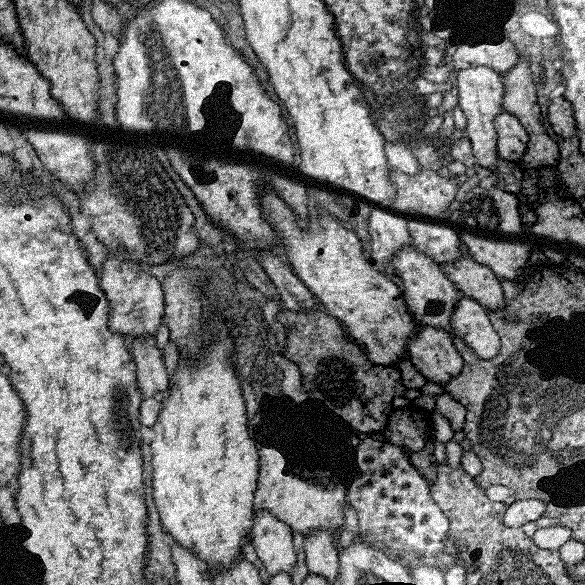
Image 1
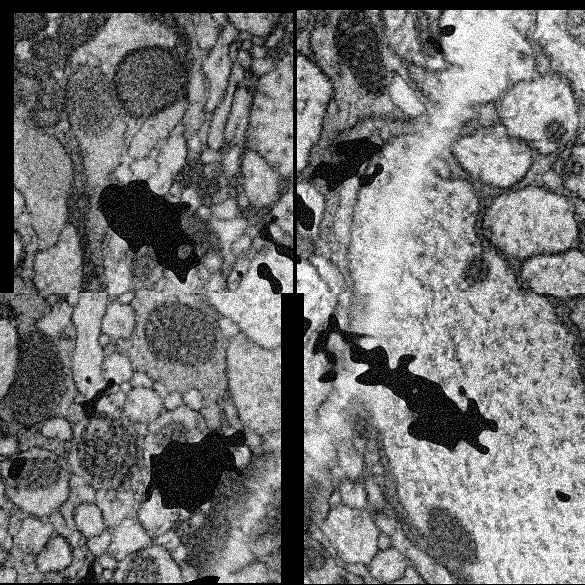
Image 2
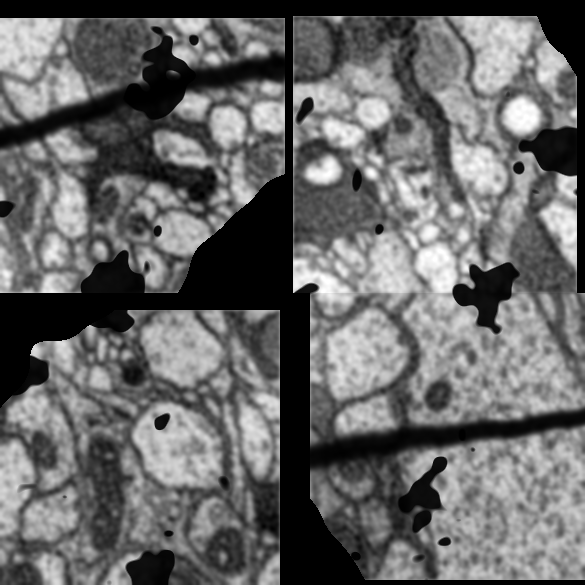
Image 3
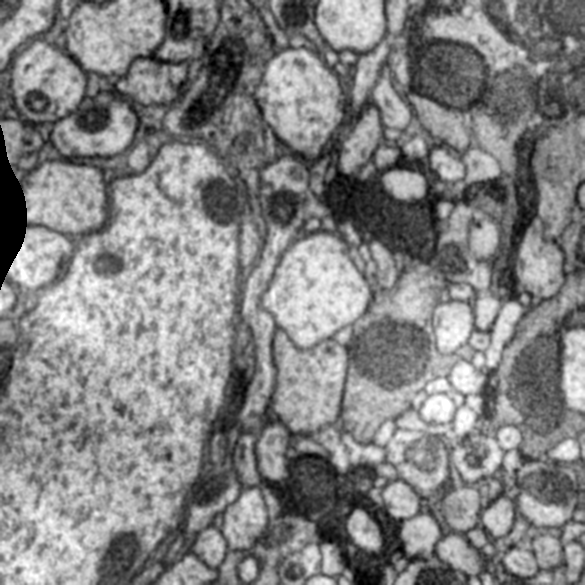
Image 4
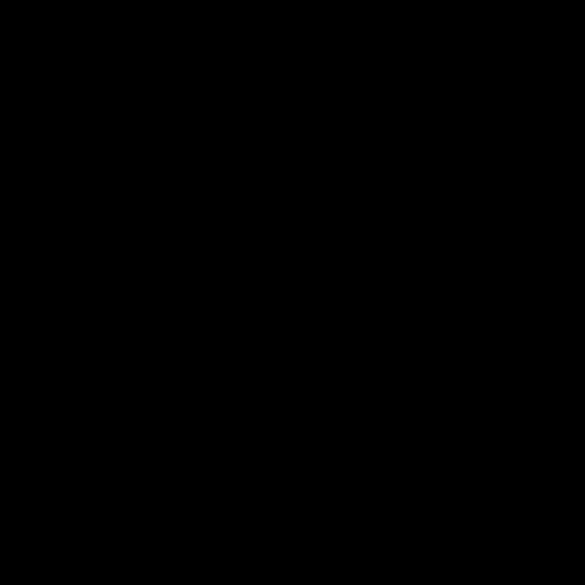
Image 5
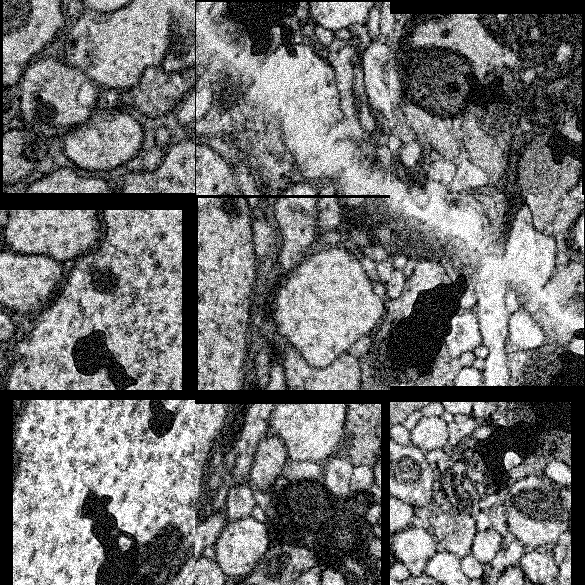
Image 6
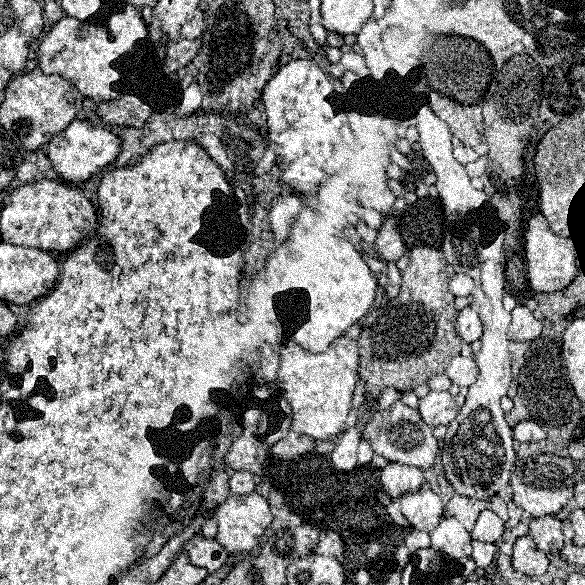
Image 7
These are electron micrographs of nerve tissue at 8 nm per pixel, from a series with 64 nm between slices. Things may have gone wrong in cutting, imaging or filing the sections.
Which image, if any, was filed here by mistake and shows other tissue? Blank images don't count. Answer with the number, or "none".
1

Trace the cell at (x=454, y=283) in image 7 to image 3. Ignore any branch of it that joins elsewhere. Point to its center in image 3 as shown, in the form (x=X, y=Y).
(x=431, y=231)

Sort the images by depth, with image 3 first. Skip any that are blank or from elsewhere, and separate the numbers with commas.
3, 4, 6, 2, 7

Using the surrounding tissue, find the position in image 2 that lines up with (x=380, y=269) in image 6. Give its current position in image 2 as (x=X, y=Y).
(x=234, y=262)

